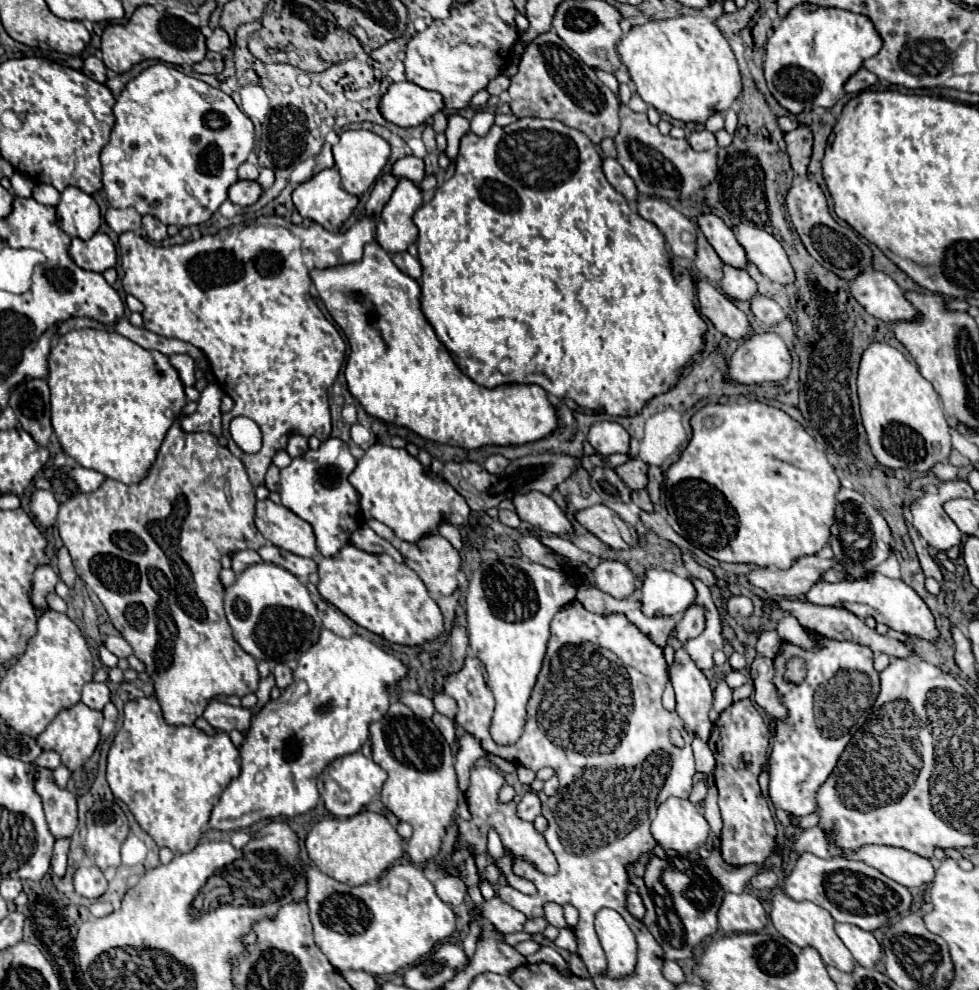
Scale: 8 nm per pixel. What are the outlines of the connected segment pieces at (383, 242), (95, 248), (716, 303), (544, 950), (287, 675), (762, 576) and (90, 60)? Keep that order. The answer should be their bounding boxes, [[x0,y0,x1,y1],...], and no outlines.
[[376,178,422,252],[70,232,116,272],[696,278,748,338],[526,946,568,972],[274,664,292,690],[746,554,836,598],[82,56,106,82]]

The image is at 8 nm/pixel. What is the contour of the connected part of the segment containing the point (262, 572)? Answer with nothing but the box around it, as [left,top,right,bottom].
[224,564,322,660]

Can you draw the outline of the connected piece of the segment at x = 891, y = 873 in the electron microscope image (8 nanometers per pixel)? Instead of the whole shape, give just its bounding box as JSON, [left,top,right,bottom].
[844,846,934,888]

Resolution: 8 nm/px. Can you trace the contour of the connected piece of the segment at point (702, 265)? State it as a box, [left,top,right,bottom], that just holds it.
[694,234,724,282]

